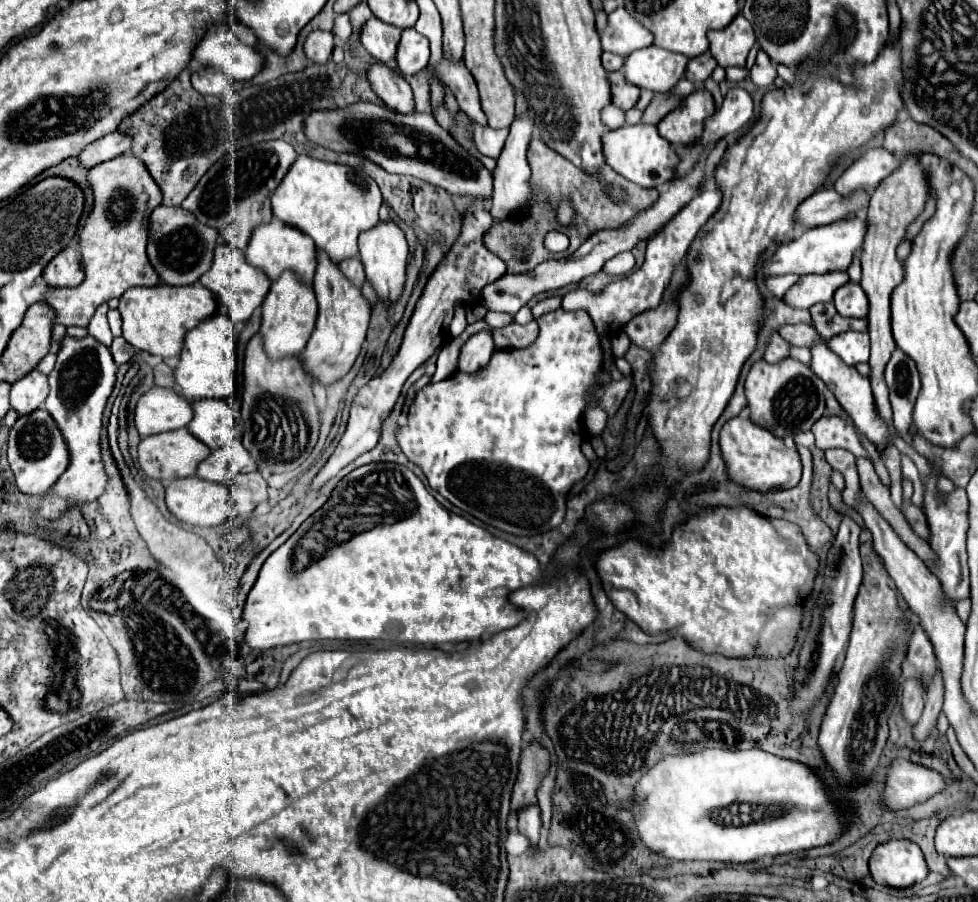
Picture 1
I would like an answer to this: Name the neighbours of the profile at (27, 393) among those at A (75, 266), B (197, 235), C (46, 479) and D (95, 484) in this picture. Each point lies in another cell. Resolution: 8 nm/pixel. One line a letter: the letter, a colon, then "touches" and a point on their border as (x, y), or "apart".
A: apart
B: apart
C: touches (30, 412)
D: touches (48, 391)

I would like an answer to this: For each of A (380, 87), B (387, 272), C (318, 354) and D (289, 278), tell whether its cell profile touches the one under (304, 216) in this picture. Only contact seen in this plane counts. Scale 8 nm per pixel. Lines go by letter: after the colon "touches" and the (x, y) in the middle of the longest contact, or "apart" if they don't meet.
A: apart
B: touches (361, 233)
C: touches (327, 256)
D: apart

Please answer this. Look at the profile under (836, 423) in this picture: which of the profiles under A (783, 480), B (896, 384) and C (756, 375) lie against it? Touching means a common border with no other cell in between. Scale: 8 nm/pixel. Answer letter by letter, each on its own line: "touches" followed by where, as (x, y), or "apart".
A: apart
B: apart
C: touches (817, 421)

